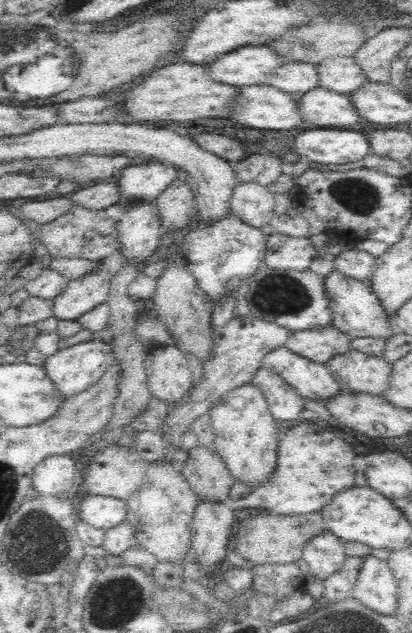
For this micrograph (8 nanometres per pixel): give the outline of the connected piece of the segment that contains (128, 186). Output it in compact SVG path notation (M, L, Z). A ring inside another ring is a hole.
M158 161L143 162L124 168L116 183L120 200L116 202L122 211L132 203L155 203L156 198L181 174L172 165Z

